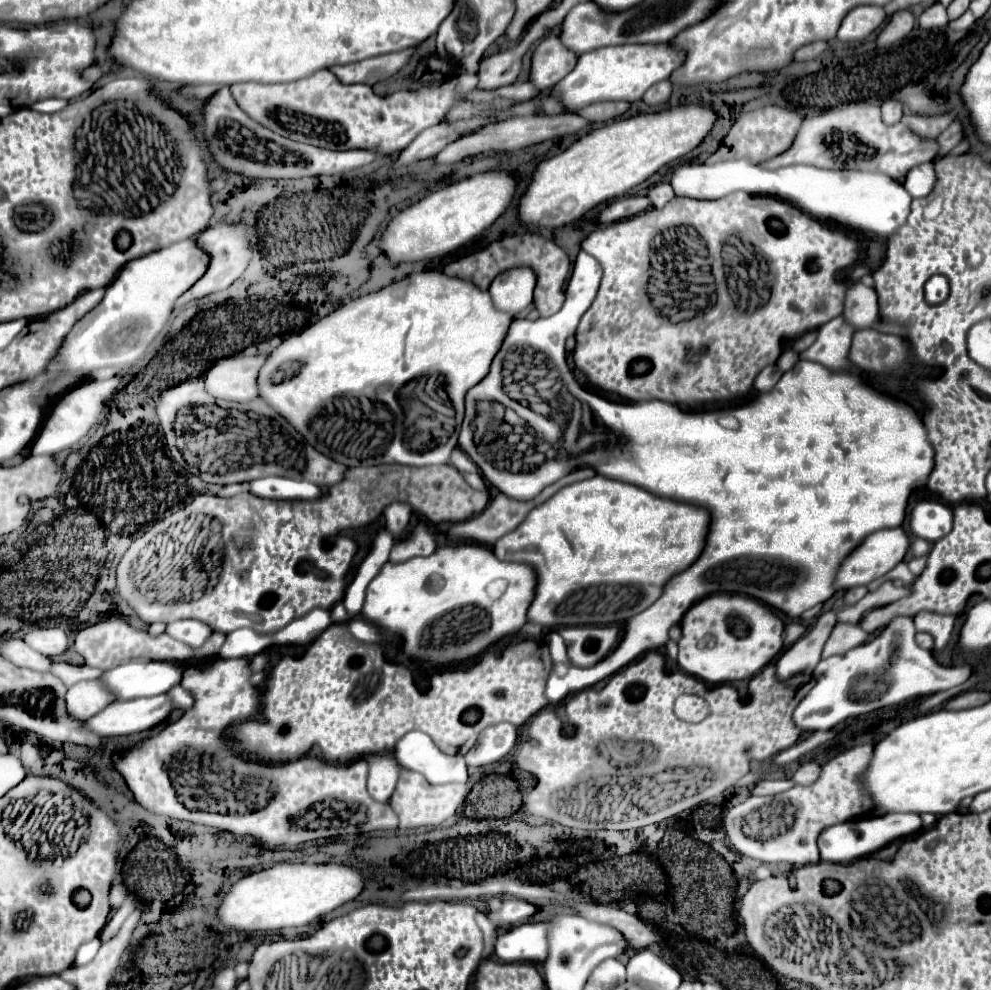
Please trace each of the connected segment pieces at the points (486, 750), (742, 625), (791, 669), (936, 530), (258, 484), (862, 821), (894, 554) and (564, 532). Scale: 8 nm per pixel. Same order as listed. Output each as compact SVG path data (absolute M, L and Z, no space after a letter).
M501 722L489 726L479 734L477 744L465 754L467 766L485 766L501 760L517 742L517 728L513 724Z
M713 594L713 596L699 600L695 606L689 608L689 612L685 612L681 620L681 630L683 630L683 636L679 640L679 660L677 660L679 668L705 682L717 684L717 682L735 682L735 680L751 678L759 670L763 670L767 664L771 664L783 648L785 624L765 604L749 596Z
M829 610L823 612L817 620L817 624L811 628L809 634L799 638L791 648L787 648L775 668L777 668L777 680L789 680L797 674L811 674L817 662L821 660L823 644L827 642L833 626L837 624L837 612Z
M925 500L913 508L909 524L911 524L911 530L915 536L935 542L951 532L953 514L947 504Z
M265 476L249 482L249 492L267 500L315 500L323 492L311 482L299 482L281 476Z
M887 814L887 816L869 816L869 818L859 818L859 820L849 820L843 824L835 824L825 828L819 838L817 838L817 846L819 846L819 854L823 862L835 862L835 864L849 864L857 858L869 856L877 850L881 850L883 846L887 846L889 842L893 842L895 838L903 838L909 834L915 834L921 830L921 818L919 816L911 816L911 814Z
M889 528L889 530L877 530L873 534L869 534L857 548L855 552L851 552L837 568L835 580L833 580L833 588L835 592L845 592L853 586L867 586L869 582L881 578L883 574L887 574L895 564L899 564L899 560L905 558L909 548L909 538L905 536L905 532L901 528Z
M593 476L561 488L547 502L531 510L515 530L493 544L493 554L505 562L529 564L535 570L537 586L527 612L529 624L539 624L543 628L579 624L605 626L623 622L649 608L661 594L665 582L699 558L707 536L707 524L707 510L699 506L659 498L631 484Z

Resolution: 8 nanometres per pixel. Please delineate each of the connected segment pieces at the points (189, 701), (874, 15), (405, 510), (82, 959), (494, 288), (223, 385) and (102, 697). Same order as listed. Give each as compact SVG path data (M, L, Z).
M175 684L175 686L167 692L167 696L169 696L169 700L171 700L171 706L173 706L175 710L179 710L179 712L191 710L193 704L195 704L193 694L191 694L187 688L183 688L181 684Z
M857 6L845 18L837 32L841 42L861 42L871 32L881 28L887 20L887 14L881 6Z
M393 502L383 510L385 526L391 530L393 536L399 536L407 528L407 524L411 520L411 512L413 512L413 508L403 502Z
M95 938L95 940L91 940L91 942L87 942L87 944L83 944L83 946L79 948L79 952L77 952L77 956L75 956L75 966L79 966L79 964L87 964L87 962L91 962L91 960L95 958L95 954L97 954L97 950L99 950L99 938Z
M513 268L511 272L503 272L503 276L497 276L491 282L489 294L497 310L507 312L515 318L531 304L533 288L535 274L531 272L531 268Z
M231 356L219 360L205 376L205 392L221 400L255 400L255 376L263 360L265 356Z
M97 680L77 682L67 690L65 696L67 714L73 720L87 720L89 716L95 716L95 712L101 712L111 702L113 702L111 692L99 686Z

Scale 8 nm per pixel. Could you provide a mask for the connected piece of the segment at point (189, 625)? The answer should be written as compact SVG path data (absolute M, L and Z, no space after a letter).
M197 620L171 622L169 628L181 628L183 642L189 644L189 646L201 646L209 638L209 634L211 634L211 628L207 628L207 624L197 622Z

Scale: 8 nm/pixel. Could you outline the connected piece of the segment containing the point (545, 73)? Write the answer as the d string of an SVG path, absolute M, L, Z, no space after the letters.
M557 34L547 36L541 40L541 44L535 48L531 56L531 70L529 70L529 82L535 84L541 92L549 90L553 84L557 84L577 62L577 56L571 58L573 52L569 52L557 38Z

